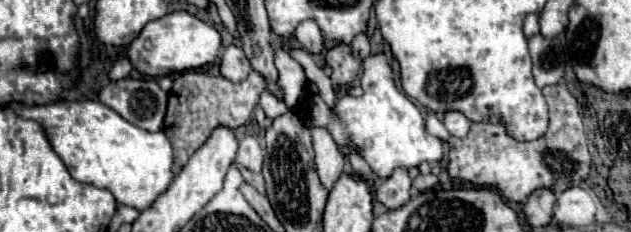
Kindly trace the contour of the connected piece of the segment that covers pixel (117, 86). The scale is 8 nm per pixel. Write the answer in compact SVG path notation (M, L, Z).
M123 78L109 82L101 92L99 100L113 108L127 122L147 130L157 132L163 128L163 118L167 110L167 92L163 92L155 82L151 92L145 86L145 80Z

